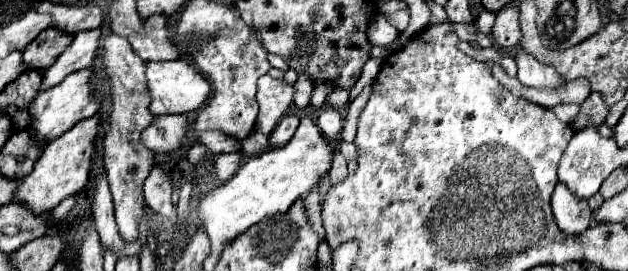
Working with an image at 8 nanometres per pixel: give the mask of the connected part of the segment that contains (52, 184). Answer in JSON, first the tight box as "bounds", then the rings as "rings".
{"bounds":[17,115,101,215],"rings":[[[93,115],[89,119],[79,121],[73,129],[63,133],[61,137],[49,141],[37,159],[31,175],[23,177],[19,185],[19,195],[17,201],[29,207],[33,213],[43,215],[55,209],[65,197],[75,195],[81,191],[91,175],[91,165],[93,165],[93,153],[95,153],[95,139],[99,137],[99,127],[101,127],[101,115]]]}

